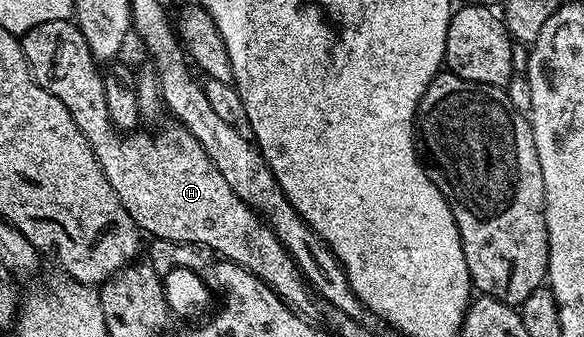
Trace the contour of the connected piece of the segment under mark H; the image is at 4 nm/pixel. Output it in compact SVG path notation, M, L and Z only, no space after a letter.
M71 19L45 21L45 25L37 25L25 32L21 36L21 42L31 76L35 78L37 85L53 93L53 97L57 97L57 101L61 101L61 105L69 109L73 121L77 121L77 129L85 133L85 141L89 141L105 177L109 177L109 185L113 185L117 197L121 197L121 205L125 205L129 217L133 217L140 232L147 234L148 231L148 236L156 239L206 247L220 260L241 265L258 279L265 281L294 311L308 313L307 311L314 309L315 303L311 300L312 288L290 253L283 247L270 226L264 222L259 212L246 204L229 187L228 182L218 172L217 165L189 129L172 125L173 127L161 128L156 135L146 135L143 129L124 133L115 127L106 109L105 75L99 72L102 71L100 64L96 63L85 37Z

